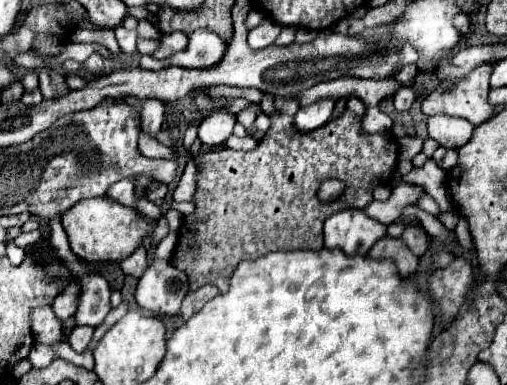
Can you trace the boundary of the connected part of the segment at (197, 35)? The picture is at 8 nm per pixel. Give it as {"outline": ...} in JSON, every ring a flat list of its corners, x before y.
{"outline":[[196,30,190,34,188,48,178,52,178,56,171,56,164,60,154,60,150,56,142,56,140,66,146,70,159,71,170,66,182,68,214,68,220,64,226,52,224,40,216,32,210,30]]}

